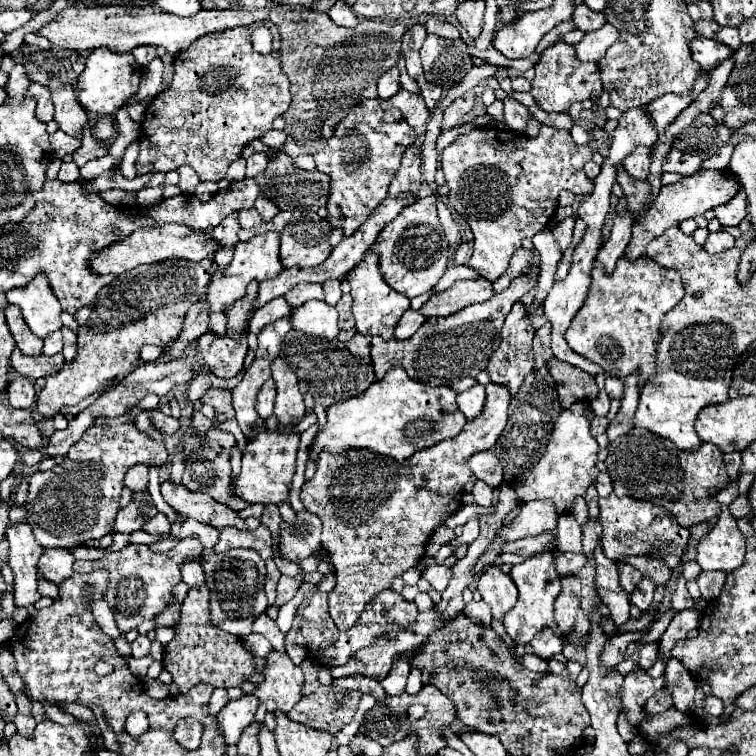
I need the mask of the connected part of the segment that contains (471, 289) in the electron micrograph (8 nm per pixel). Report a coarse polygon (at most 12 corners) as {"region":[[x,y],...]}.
{"region":[[484,278],[458,280],[432,296],[420,314],[450,316],[494,296]]}

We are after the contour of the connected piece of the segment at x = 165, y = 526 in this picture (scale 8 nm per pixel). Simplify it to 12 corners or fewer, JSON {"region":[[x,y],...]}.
{"region":[[158,512],[144,530],[150,534],[170,532],[170,520]]}

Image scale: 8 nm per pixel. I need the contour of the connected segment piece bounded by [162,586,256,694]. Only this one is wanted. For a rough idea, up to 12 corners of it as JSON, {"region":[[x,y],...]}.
{"region":[[190,588],[164,668],[184,694],[256,674],[244,640],[210,624],[208,588]]}

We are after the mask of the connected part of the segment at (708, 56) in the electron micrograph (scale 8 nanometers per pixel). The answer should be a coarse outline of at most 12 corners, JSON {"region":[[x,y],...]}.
{"region":[[702,38],[692,40],[692,58],[716,66],[730,58],[730,46]]}

